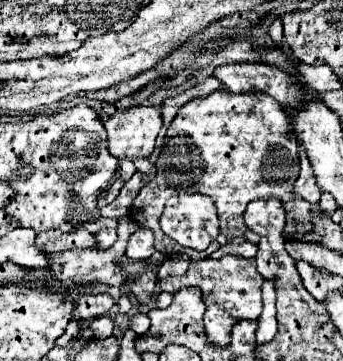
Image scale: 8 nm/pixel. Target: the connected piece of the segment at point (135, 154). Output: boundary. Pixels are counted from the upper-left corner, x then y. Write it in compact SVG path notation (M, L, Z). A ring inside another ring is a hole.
M133 107L127 111L117 111L115 115L103 119L103 125L109 135L109 143L107 143L109 153L117 159L127 157L127 159L135 161L139 157L145 157L145 159L151 157L151 153L155 149L155 139L163 125L163 119L161 119L159 109L155 109L155 107Z

